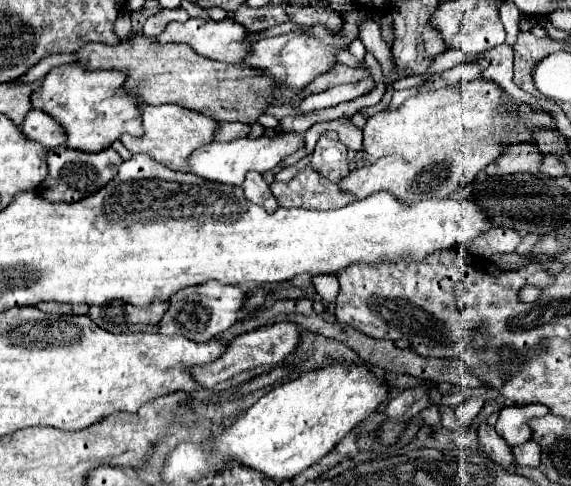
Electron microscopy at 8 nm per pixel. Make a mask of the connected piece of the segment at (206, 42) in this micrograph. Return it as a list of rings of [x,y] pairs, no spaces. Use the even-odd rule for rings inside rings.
[[[229,17],[219,23],[203,21],[203,19],[189,19],[185,23],[179,23],[179,21],[167,23],[163,33],[157,35],[155,41],[157,43],[185,43],[201,57],[215,59],[215,61],[227,61],[227,63],[239,63],[243,59],[243,55],[247,55],[247,49],[249,49],[249,45],[243,43],[243,39],[247,35],[249,35],[249,31],[243,31],[243,27],[239,27],[237,23],[231,23]]]

